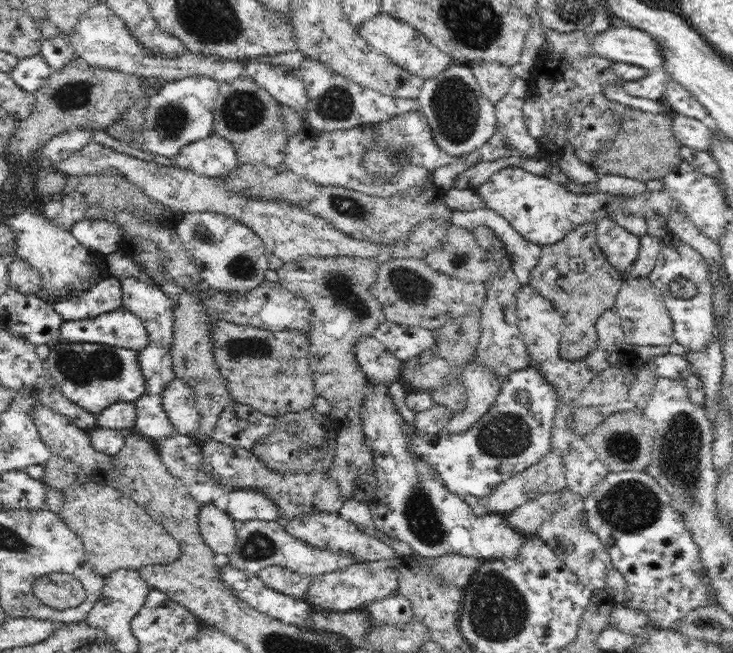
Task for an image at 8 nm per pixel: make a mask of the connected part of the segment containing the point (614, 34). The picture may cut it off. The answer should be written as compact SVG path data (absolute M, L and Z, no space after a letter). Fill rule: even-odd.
M612 27L600 31L593 38L591 47L602 58L640 66L649 73L663 66L657 42L639 28Z

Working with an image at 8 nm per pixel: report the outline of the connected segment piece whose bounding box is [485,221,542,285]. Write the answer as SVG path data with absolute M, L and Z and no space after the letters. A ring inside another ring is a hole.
M508 221L508 224L485 224L496 231L511 258L511 267L520 284L528 285L531 270L538 262L541 245L526 240Z

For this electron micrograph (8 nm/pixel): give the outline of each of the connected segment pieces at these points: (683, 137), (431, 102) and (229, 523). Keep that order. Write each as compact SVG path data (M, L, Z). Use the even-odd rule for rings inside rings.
M674 113L671 129L679 143L693 149L709 150L711 129L701 120Z
M455 61L438 76L425 79L418 98L420 111L429 122L434 143L452 157L480 149L497 131L494 105L484 98L481 86L467 64Z
M214 503L200 504L198 513L199 531L205 540L205 543L210 546L214 554L228 554L235 545L236 527L234 519L228 516L228 511L221 510Z

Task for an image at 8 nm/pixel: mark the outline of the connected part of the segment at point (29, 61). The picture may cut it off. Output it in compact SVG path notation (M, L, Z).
M40 53L23 58L11 70L14 82L26 91L35 93L50 76L50 65L46 63Z

